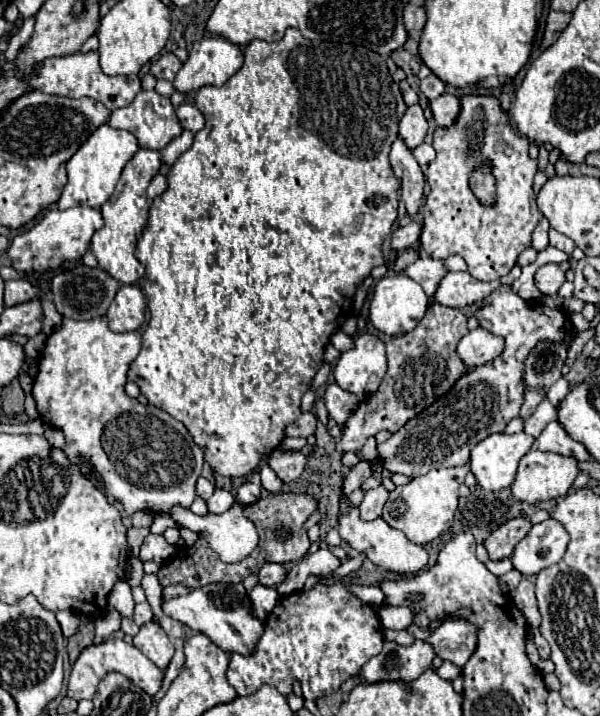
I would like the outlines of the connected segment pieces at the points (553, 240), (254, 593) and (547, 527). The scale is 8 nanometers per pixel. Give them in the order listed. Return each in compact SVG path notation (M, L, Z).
M550 228L550 246L554 246L554 248L558 248L558 250L566 252L568 256L572 256L572 250L576 248L576 246L574 246L574 242L572 242L568 236L564 236L564 234L556 232L554 228Z
M254 586L250 592L248 592L248 598L252 602L252 616L258 618L258 620L264 620L270 610L274 608L274 602L280 598L278 592L274 588L268 588L268 586Z
M548 518L542 524L534 524L530 534L518 542L512 554L512 564L520 574L532 576L548 566L558 564L566 552L566 546L568 534L564 526Z

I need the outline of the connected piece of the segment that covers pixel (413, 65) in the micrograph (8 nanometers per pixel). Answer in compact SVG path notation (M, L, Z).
M404 48L392 52L390 58L392 58L392 60L394 60L394 62L396 62L408 76L416 76L418 70L420 70L420 62L418 62L410 52L406 52Z

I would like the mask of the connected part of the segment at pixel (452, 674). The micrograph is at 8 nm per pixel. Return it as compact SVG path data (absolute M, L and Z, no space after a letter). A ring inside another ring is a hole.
M448 660L438 668L438 674L440 674L442 678L446 678L446 680L454 680L460 672L462 672L462 668L456 666L454 662L448 662Z

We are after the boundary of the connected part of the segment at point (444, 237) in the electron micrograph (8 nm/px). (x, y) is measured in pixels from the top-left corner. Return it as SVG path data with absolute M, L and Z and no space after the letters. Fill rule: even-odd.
M464 96L460 102L462 102L462 110L460 110L458 122L454 122L454 126L450 128L436 128L434 132L436 160L428 166L428 174L426 174L426 182L430 184L430 194L424 204L424 228L422 228L420 244L432 258L448 258L452 254L462 256L468 264L468 272L474 278L492 282L492 280L500 280L512 270L518 254L530 246L530 234L542 218L542 212L538 210L538 204L536 204L536 196L532 192L532 180L538 168L536 168L536 160L528 156L528 146L530 146L528 138L510 126L508 114L500 108L500 102L496 98ZM482 158L492 160L496 188L498 188L496 192L498 202L496 206L490 206L490 208L482 206L478 198L474 198L472 190L468 188L470 170L474 170L474 166L482 162Z

